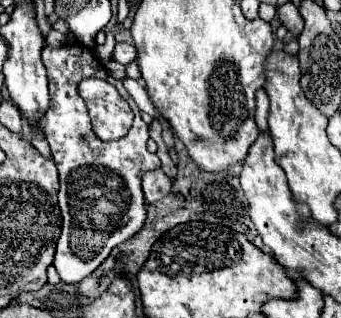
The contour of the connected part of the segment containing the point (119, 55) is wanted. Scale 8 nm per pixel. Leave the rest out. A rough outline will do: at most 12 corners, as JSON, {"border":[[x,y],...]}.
{"border":[[117,43],[113,59],[127,65],[135,61],[131,43]]}

